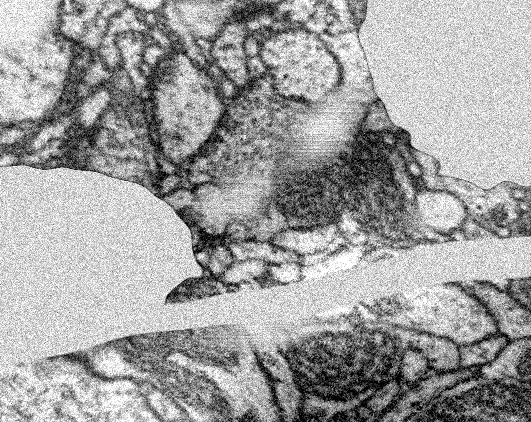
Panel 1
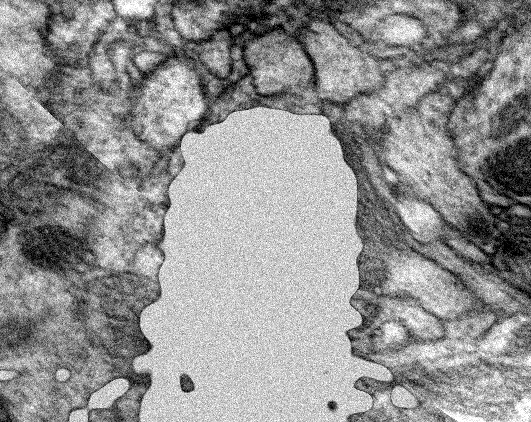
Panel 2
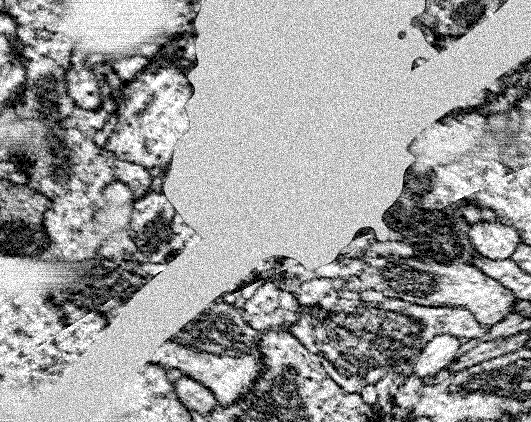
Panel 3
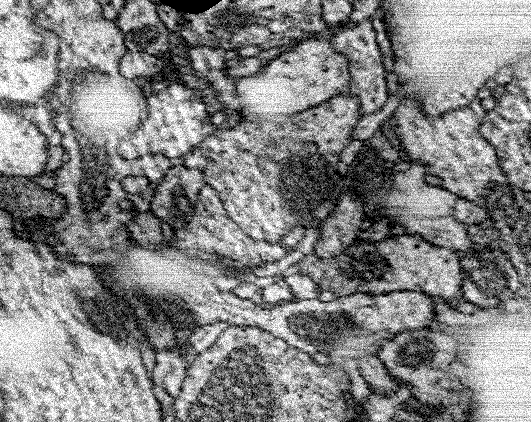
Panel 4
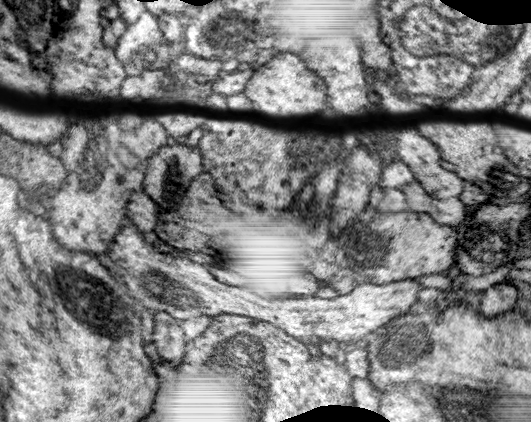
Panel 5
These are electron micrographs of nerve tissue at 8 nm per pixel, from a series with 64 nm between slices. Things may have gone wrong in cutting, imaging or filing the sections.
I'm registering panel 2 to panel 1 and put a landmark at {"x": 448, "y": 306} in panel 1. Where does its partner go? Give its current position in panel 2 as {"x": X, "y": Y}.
{"x": 433, "y": 283}

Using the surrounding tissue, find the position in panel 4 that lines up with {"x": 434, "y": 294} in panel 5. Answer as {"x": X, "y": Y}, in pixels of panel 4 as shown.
{"x": 439, "y": 309}

